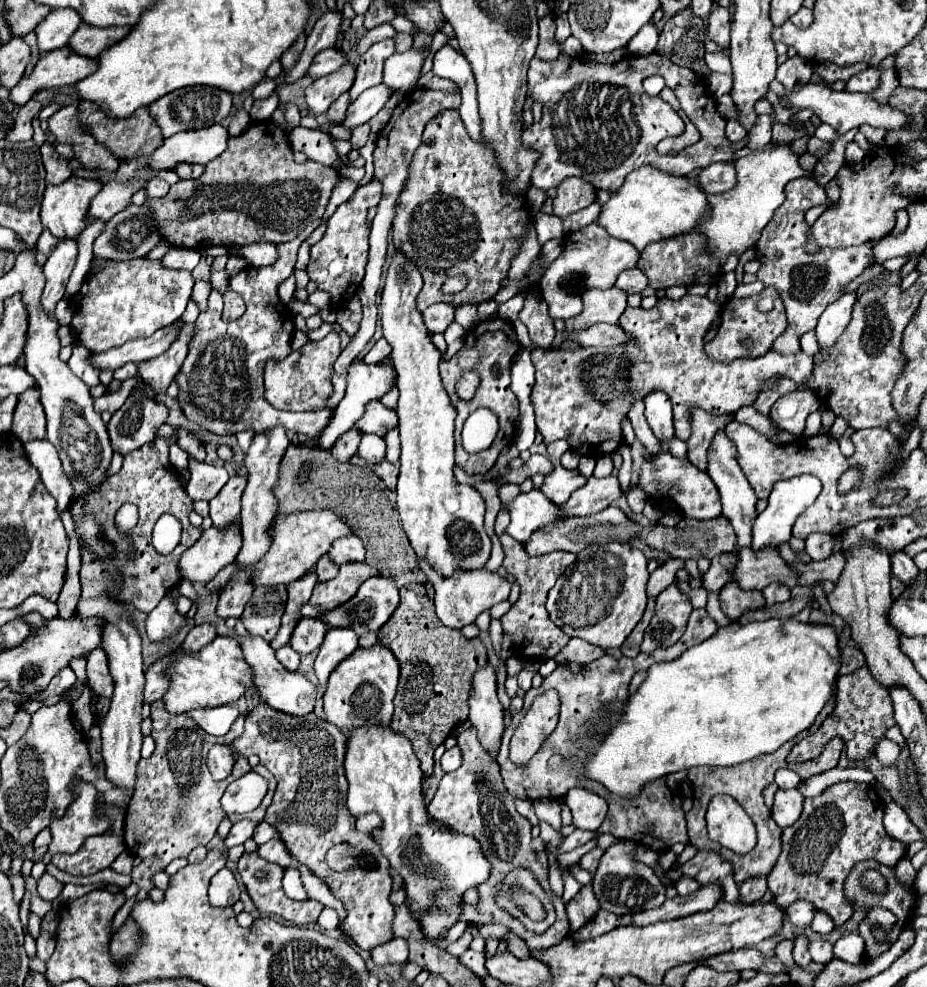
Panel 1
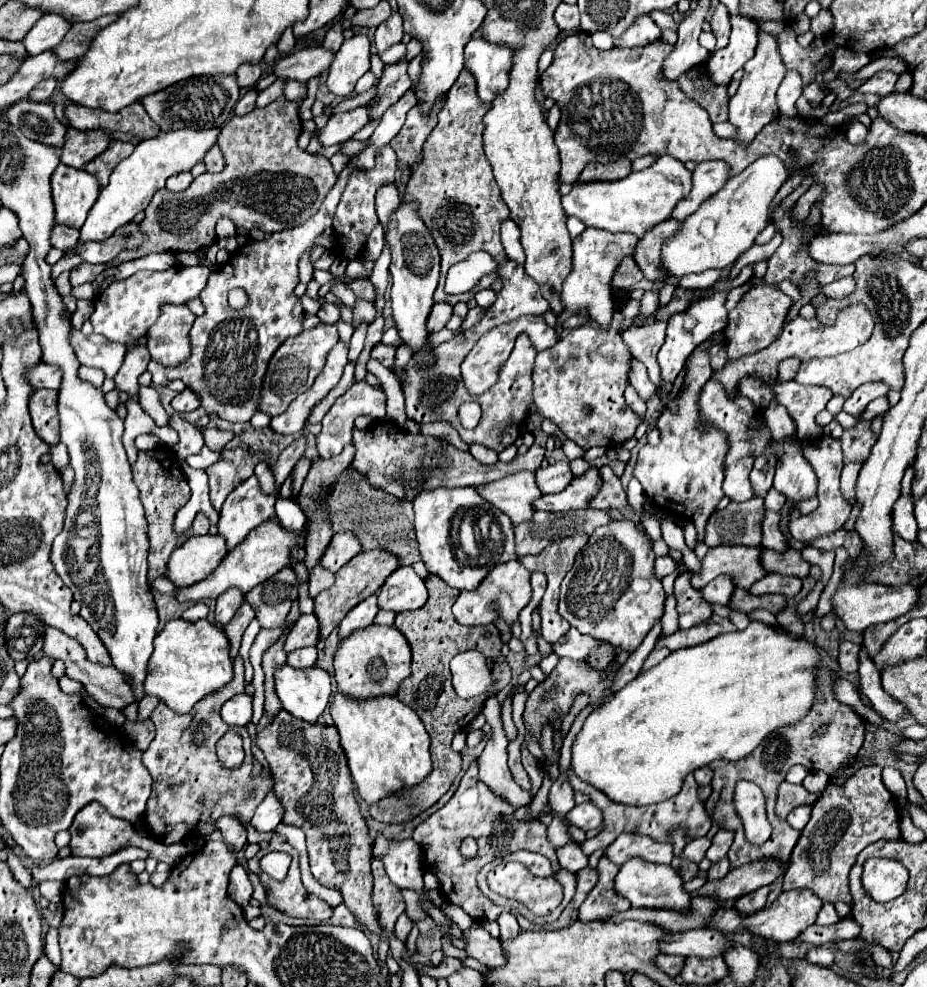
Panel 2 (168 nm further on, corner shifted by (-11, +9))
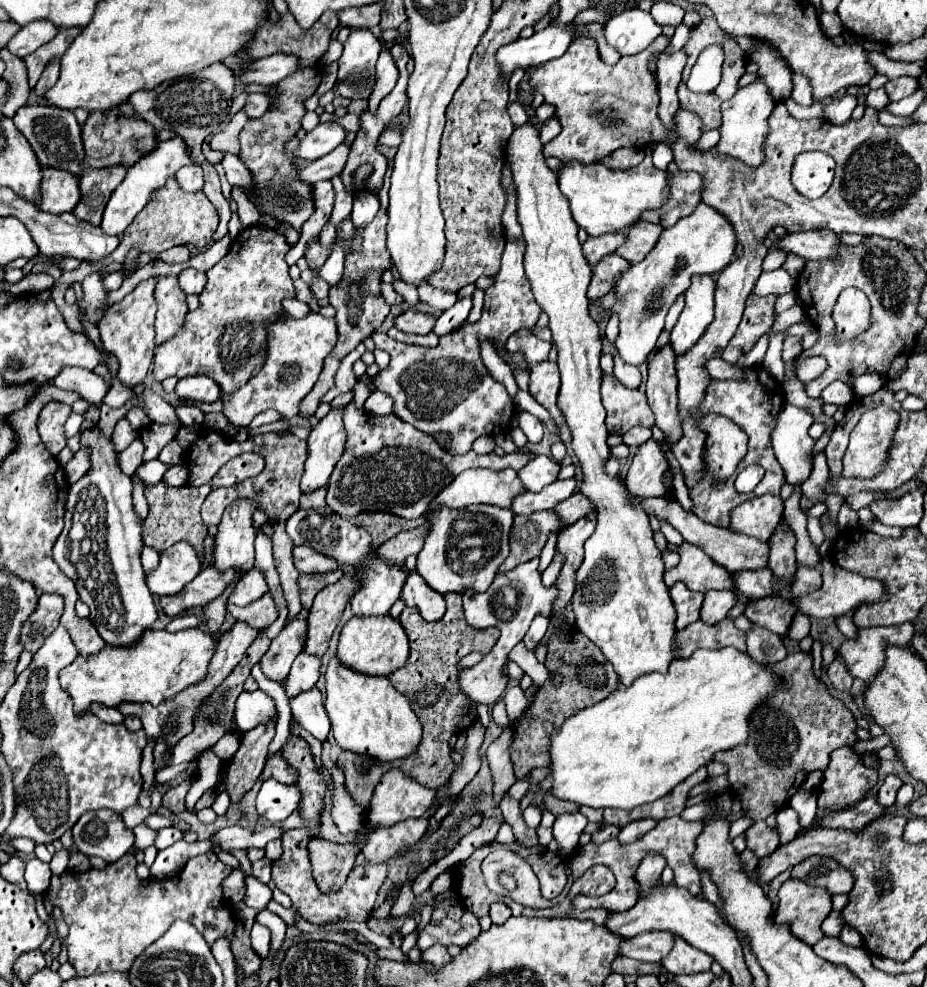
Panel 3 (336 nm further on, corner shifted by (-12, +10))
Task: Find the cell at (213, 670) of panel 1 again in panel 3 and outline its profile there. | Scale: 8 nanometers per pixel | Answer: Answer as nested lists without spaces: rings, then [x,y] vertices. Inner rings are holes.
[[[199,628],[175,634],[167,630],[147,630],[143,640],[131,644],[131,648],[105,646],[95,656],[77,656],[59,672],[59,678],[63,690],[73,700],[77,716],[91,712],[93,704],[117,708],[123,702],[149,702],[155,706],[173,698],[187,686],[201,682],[203,676],[207,676],[207,666],[215,654],[215,646],[215,640]]]

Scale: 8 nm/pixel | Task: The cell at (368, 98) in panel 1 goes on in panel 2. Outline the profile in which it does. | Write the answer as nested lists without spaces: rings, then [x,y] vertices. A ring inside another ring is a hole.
[[[362,105],[346,113],[334,113],[324,129],[320,129],[320,143],[322,145],[342,145],[352,139],[368,121],[370,121],[372,105]]]

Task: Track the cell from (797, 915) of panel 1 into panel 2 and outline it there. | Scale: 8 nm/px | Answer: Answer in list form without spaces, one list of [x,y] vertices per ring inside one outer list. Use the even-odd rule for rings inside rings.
[[[824,901],[822,909],[820,909],[820,913],[818,913],[816,925],[832,925],[832,923],[836,923],[836,921],[840,921],[840,917],[838,917],[838,913],[834,911],[834,905],[828,903],[828,901]]]

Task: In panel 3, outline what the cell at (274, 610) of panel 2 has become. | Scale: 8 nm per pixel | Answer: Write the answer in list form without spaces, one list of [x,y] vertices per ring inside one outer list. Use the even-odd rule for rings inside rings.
[[[269,594],[263,596],[259,602],[253,602],[249,606],[237,607],[229,604],[227,610],[237,622],[245,622],[255,630],[261,630],[277,620],[277,608],[275,608],[273,598]]]

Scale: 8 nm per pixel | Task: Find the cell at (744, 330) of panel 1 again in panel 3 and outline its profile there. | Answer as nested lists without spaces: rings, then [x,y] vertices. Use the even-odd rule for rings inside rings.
[[[751,294],[747,298],[747,308],[743,314],[743,320],[735,332],[735,336],[731,338],[731,342],[727,344],[727,348],[723,350],[721,358],[729,364],[737,362],[743,354],[747,354],[755,342],[767,334],[767,330],[771,330],[773,326],[773,316],[775,316],[775,296],[755,296]]]

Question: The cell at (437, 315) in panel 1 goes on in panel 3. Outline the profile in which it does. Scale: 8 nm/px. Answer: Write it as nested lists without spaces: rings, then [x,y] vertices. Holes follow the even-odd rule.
[[[407,310],[395,316],[395,328],[409,334],[427,334],[431,332],[433,324],[435,324],[435,316],[419,312],[419,310]]]

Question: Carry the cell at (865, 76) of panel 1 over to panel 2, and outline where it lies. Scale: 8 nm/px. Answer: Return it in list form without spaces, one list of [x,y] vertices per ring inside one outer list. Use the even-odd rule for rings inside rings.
[[[880,71],[874,77],[870,77],[868,81],[864,81],[860,85],[860,93],[874,93],[874,95],[888,95],[894,91],[898,75],[892,71]]]

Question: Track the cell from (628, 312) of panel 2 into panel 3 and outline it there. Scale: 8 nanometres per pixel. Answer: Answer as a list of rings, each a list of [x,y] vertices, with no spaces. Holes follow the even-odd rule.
[[[615,356],[615,376],[627,388],[639,388],[639,384],[641,384],[641,372],[635,366],[623,364],[623,360],[619,356]]]

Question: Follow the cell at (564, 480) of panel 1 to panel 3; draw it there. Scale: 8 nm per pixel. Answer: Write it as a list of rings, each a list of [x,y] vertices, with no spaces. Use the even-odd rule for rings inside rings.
[[[535,456],[517,474],[519,474],[519,480],[527,492],[539,492],[543,486],[557,480],[559,468],[561,466],[557,462],[553,462],[551,458]]]

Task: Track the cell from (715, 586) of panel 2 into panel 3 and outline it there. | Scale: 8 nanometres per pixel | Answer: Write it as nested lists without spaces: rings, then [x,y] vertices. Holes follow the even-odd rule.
[[[711,590],[705,594],[703,606],[701,606],[701,620],[705,624],[717,624],[719,620],[727,618],[727,612],[733,608],[735,604],[735,594],[731,590]]]

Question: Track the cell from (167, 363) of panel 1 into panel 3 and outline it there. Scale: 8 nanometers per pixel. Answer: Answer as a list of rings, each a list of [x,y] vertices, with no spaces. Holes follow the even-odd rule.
[[[157,276],[155,302],[157,302],[155,344],[163,344],[181,330],[187,314],[185,292],[179,288],[177,276]]]

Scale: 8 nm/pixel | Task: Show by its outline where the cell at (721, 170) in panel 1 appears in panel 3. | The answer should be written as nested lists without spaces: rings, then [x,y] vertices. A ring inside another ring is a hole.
[[[669,172],[671,176],[671,188],[669,198],[663,208],[657,208],[655,212],[643,212],[641,220],[659,224],[663,228],[671,228],[677,220],[689,216],[695,206],[701,202],[701,176],[697,172]]]

